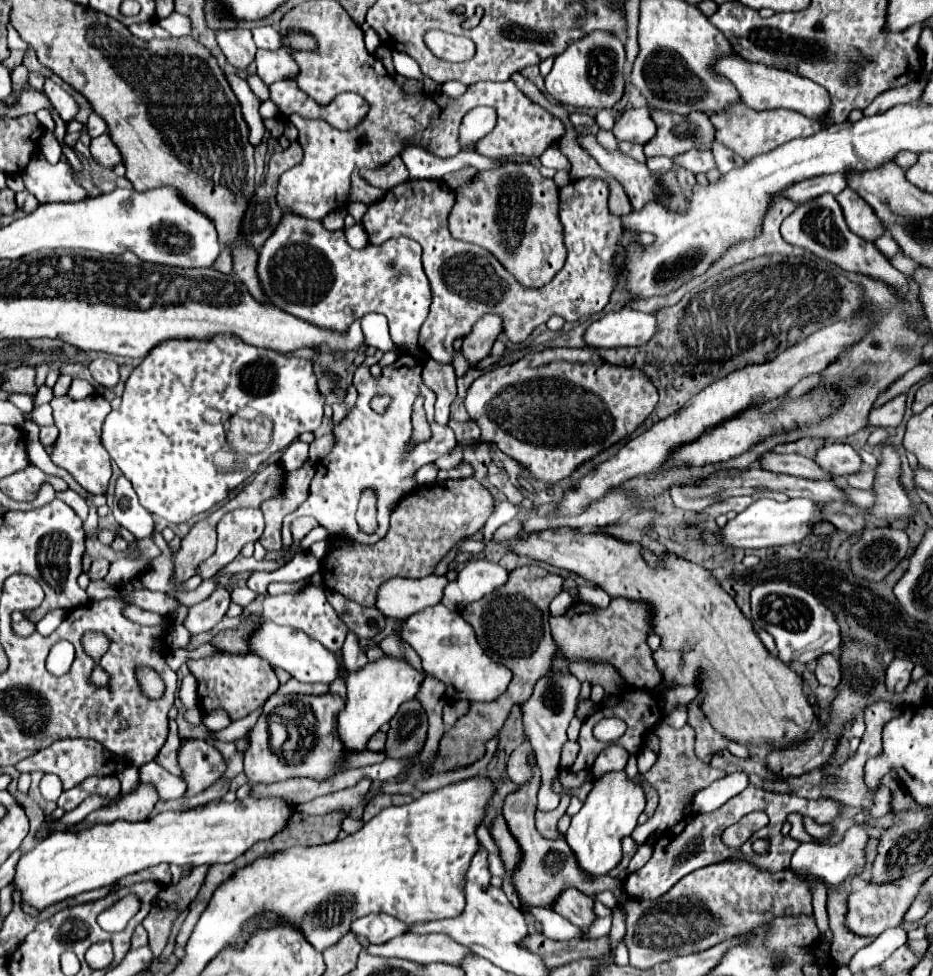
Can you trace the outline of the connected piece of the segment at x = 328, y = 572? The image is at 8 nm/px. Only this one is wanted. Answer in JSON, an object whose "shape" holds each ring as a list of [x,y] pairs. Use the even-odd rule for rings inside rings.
{"shape":[[[473,477],[421,485],[399,499],[391,513],[389,533],[383,541],[375,545],[363,545],[351,541],[351,537],[343,541],[331,539],[329,551],[321,559],[323,585],[363,607],[375,607],[376,594],[385,581],[393,577],[419,579],[431,575],[437,563],[451,551],[451,547],[483,529],[487,517],[493,511],[493,503],[495,499],[491,493]]]}

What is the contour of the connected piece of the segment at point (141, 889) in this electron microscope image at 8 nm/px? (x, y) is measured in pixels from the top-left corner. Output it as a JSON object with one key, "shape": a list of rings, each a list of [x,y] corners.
{"shape":[[[145,881],[145,883],[135,883],[129,887],[129,893],[135,893],[141,899],[141,909],[139,909],[139,923],[147,917],[149,909],[151,909],[151,901],[153,897],[159,893],[159,885],[153,881]]]}

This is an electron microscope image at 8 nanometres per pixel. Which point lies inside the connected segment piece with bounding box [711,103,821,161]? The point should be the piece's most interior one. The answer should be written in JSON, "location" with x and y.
{"location":[747,132]}

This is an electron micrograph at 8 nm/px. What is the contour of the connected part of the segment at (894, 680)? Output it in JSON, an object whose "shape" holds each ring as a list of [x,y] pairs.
{"shape":[[[893,659],[887,669],[887,689],[889,691],[903,691],[907,687],[907,683],[911,681],[913,667],[915,665],[911,659]]]}

